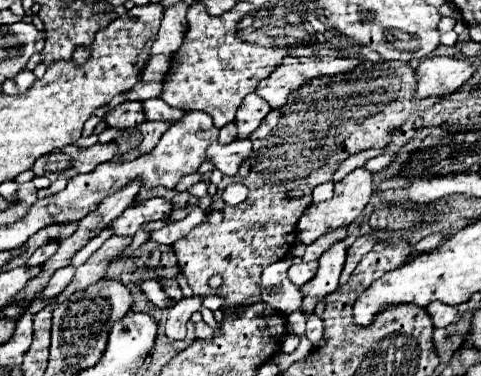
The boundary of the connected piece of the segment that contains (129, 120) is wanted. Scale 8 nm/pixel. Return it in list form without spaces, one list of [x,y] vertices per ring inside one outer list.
[[[124,101],[116,109],[104,115],[104,123],[114,129],[136,129],[144,121],[144,111],[140,101]]]

